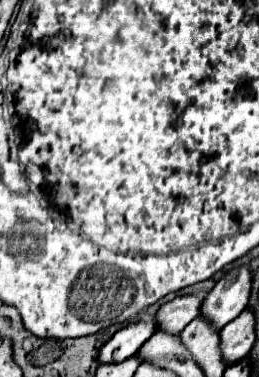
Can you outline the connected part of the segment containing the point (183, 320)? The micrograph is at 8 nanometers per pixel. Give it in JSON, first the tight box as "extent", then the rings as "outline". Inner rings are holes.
{"extent":[156,294,202,334],"outline":[[[190,294],[190,296],[178,296],[172,302],[166,302],[160,306],[156,320],[158,328],[166,328],[168,332],[180,334],[184,326],[188,326],[194,318],[198,318],[198,312],[202,308],[202,298]]]}

